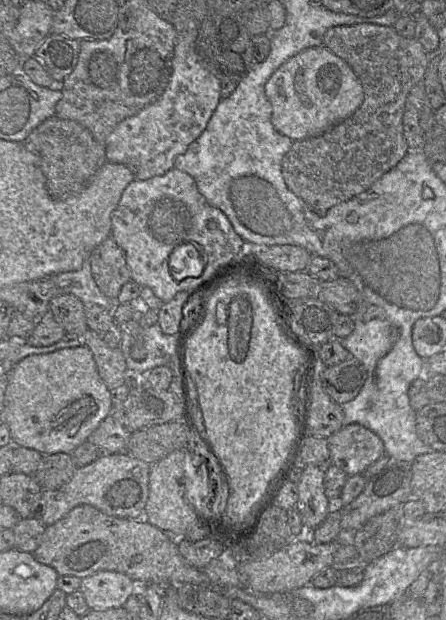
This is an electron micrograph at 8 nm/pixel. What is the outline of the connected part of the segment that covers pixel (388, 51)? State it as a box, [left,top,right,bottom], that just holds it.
[282,23,429,217]

